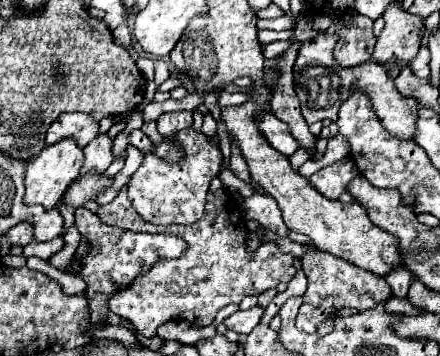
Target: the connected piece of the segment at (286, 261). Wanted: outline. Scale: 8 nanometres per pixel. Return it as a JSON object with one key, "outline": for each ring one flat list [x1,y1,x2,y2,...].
{"outline":[[122,188,110,204,100,206,96,212,106,224,134,230,134,232,172,232,188,240,188,252,178,260,160,260,148,276,134,280,130,288,118,292,112,300,112,312,130,320,144,338,154,338,158,326,168,320,186,320,192,326,212,324,216,312,226,304,240,304,248,294,262,294,264,290,276,288,280,282,290,282,296,274,294,256,284,254,276,242,262,242,256,252,246,248,246,222,240,210,228,202,226,190,212,188,204,216,190,226,156,226,140,218,130,206,126,188]]}

